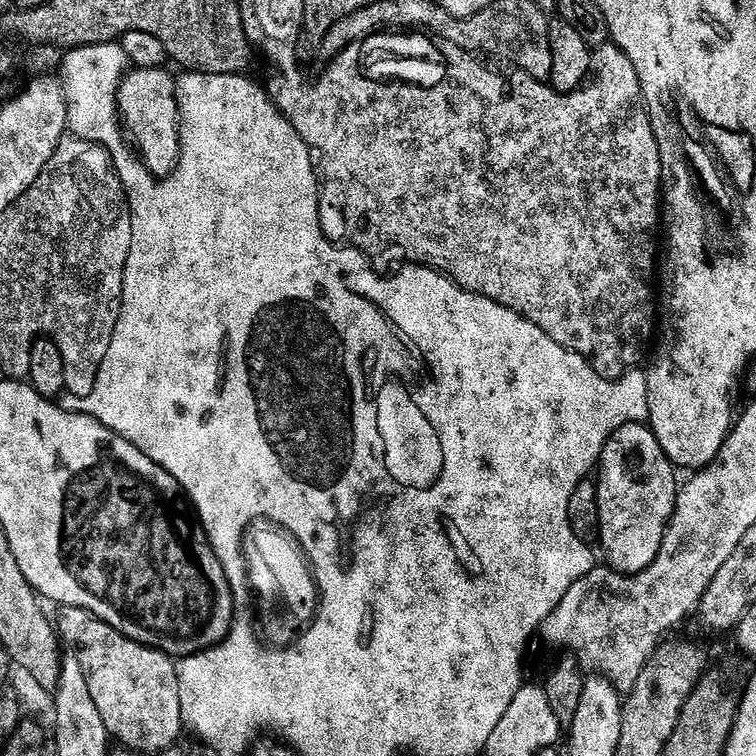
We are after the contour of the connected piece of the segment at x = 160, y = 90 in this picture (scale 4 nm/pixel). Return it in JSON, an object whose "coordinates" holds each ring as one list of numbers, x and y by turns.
{"coordinates":[[163,67,136,68,129,71,120,81,120,88,116,92,116,110,123,131,144,167,156,178,171,176,180,163,178,84,174,76,172,80,171,74,164,71]]}

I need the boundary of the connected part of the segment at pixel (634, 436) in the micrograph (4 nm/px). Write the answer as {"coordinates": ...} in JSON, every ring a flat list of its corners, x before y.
{"coordinates":[[647,423,622,426,606,442,604,453,600,455,596,480,600,515,599,547,604,548,604,556,608,559,605,560,607,567,613,572,621,572,624,576,636,576,642,570,651,568,654,558,658,558,658,550,662,546,665,534,668,533,668,523,672,521,676,509,676,475,677,469,662,450,658,438]]}

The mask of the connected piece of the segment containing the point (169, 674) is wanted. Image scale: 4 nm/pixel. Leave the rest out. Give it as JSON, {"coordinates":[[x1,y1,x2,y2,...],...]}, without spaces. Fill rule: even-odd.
{"coordinates":[[61,607,59,612,60,617,54,620,59,639,65,645,68,643,78,658,82,674,86,674,86,686,90,686,90,698,94,698,94,706,102,714,109,737,120,740,116,742,133,753,163,754,173,747,184,728,178,698,177,661,165,652,123,636,114,626,86,610]]}

